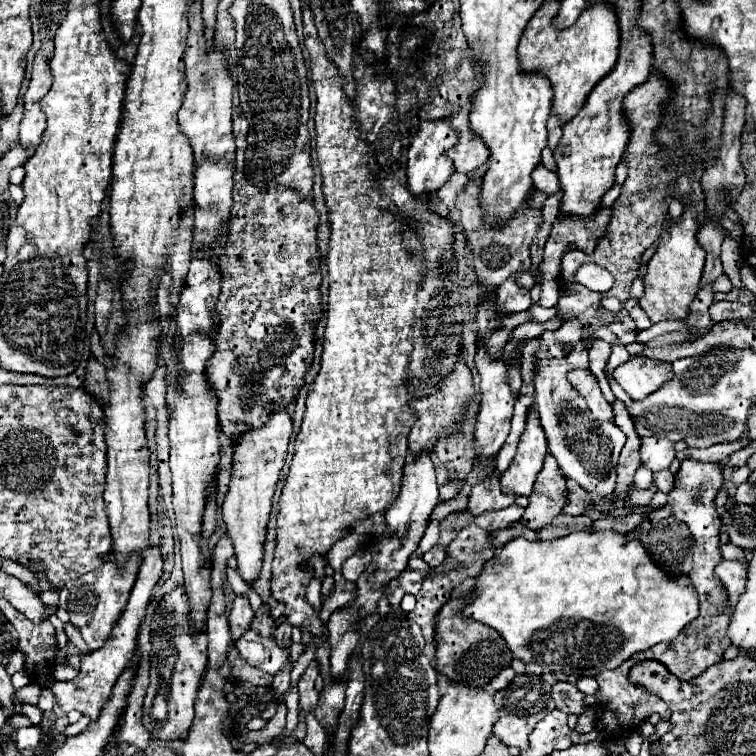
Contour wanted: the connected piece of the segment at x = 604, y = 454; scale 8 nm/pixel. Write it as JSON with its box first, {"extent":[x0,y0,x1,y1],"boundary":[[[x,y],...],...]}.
{"extent":[535,328,625,496],"boundary":[[[600,328],[595,332],[591,340],[581,339],[567,356],[556,359],[549,352],[547,346],[541,344],[541,352],[539,352],[539,364],[537,364],[537,376],[535,376],[535,404],[537,404],[537,412],[541,418],[541,426],[547,434],[547,442],[549,442],[549,452],[557,458],[559,468],[563,470],[563,476],[575,480],[583,490],[587,492],[595,492],[599,496],[609,496],[615,488],[615,466],[619,460],[619,452],[625,444],[625,434],[615,426],[615,424],[595,424],[595,420],[591,418],[591,412],[587,412],[587,404],[583,400],[583,396],[579,396],[571,384],[567,382],[567,372],[573,368],[588,367],[588,351],[592,347],[593,341],[603,339],[609,344],[616,342],[616,335],[608,328]]]}

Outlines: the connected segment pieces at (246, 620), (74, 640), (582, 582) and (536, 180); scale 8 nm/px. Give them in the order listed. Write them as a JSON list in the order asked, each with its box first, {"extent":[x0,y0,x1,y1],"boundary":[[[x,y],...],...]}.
[{"extent":[229,596,253,638],"boundary":[[[237,596],[233,606],[231,606],[231,612],[229,612],[229,620],[231,620],[231,632],[235,632],[235,638],[239,638],[251,624],[253,620],[253,610],[251,610],[251,604],[249,604],[249,598],[247,596]]]},{"extent":[65,624,89,656],"boundary":[[[65,624],[65,632],[67,632],[69,642],[71,642],[75,648],[85,650],[85,652],[83,652],[83,656],[87,656],[87,654],[89,654],[89,648],[87,648],[87,644],[85,644],[85,640],[83,640],[83,636],[81,636],[79,628],[77,628],[77,626],[73,626],[73,624]]]},{"extent":[463,530,699,676],"boundary":[[[599,530],[599,532],[571,532],[567,536],[561,536],[557,540],[525,540],[525,538],[513,538],[505,546],[499,548],[497,556],[487,560],[481,568],[481,572],[475,576],[475,584],[463,592],[463,596],[469,596],[469,602],[463,608],[463,616],[483,622],[489,628],[497,630],[501,638],[511,648],[513,656],[519,658],[525,664],[541,664],[541,666],[557,666],[563,676],[597,676],[601,670],[617,668],[621,662],[625,662],[631,654],[639,650],[647,650],[659,642],[673,640],[683,626],[687,626],[699,612],[699,600],[695,596],[695,590],[691,584],[687,584],[687,578],[671,578],[663,576],[655,564],[651,564],[651,558],[645,554],[645,548],[637,540],[625,540],[625,536],[619,536],[611,530]]]},{"extent":[531,164,561,196],"boundary":[[[539,164],[539,166],[533,170],[531,180],[533,180],[533,186],[535,186],[539,192],[547,194],[547,196],[553,196],[555,192],[561,190],[561,184],[559,184],[559,180],[557,180],[557,174],[551,172],[551,170],[547,170],[543,164]]]}]

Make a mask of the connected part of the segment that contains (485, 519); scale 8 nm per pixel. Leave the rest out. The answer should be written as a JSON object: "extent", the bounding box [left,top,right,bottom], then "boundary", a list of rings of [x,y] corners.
{"extent":[475,504,525,532],"boundary":[[[511,504],[507,508],[495,512],[486,512],[483,516],[475,518],[475,524],[487,532],[492,532],[501,528],[507,528],[510,524],[521,520],[525,509],[519,508],[517,504]]]}

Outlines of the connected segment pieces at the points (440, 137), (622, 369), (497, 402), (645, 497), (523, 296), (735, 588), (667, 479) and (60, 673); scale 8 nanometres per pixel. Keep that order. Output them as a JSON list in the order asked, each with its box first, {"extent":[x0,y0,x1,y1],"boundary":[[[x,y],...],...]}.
[{"extent":[407,120,457,196],"boundary":[[[435,120],[435,122],[423,122],[417,130],[417,134],[413,136],[411,148],[409,148],[409,162],[407,162],[407,188],[411,190],[411,194],[415,192],[415,196],[421,196],[425,192],[437,192],[451,176],[453,172],[453,164],[447,156],[443,156],[443,152],[447,148],[451,148],[457,140],[457,132],[449,126],[449,122],[443,120]]]},{"extent":[613,356,673,400],"boundary":[[[637,356],[617,366],[613,378],[633,400],[643,400],[673,378],[673,364]]]},{"extent":[473,346,515,458],"boundary":[[[481,346],[481,350],[475,356],[475,368],[481,378],[481,402],[477,410],[477,422],[475,422],[475,438],[473,438],[473,450],[477,450],[479,458],[491,458],[495,456],[501,446],[505,444],[505,438],[511,428],[511,416],[513,416],[513,404],[515,396],[507,384],[507,370],[509,364],[503,362],[503,358],[489,358]]]},{"extent":[629,486,657,506],"boundary":[[[631,486],[631,488],[629,488],[629,502],[631,502],[633,506],[647,506],[647,504],[651,504],[655,492],[657,492],[655,486],[649,486],[649,488],[645,488],[645,490],[635,490],[635,488]]]},{"extent":[495,278,531,318],"boundary":[[[507,278],[499,288],[497,288],[497,300],[495,300],[495,310],[501,318],[523,312],[531,306],[529,290],[519,286],[513,278]]]},{"extent":[715,560,747,608],"boundary":[[[721,560],[715,566],[715,574],[723,582],[723,586],[727,590],[727,596],[729,596],[729,604],[733,608],[735,602],[737,602],[737,598],[745,592],[747,566],[741,564],[741,562],[737,562],[737,560]]]},{"extent":[653,470,675,494],"boundary":[[[669,470],[657,472],[657,474],[653,476],[653,482],[655,482],[655,486],[657,486],[661,492],[665,492],[665,494],[669,494],[669,492],[675,488],[675,476],[673,476]]]},{"extent":[55,664,77,680],"boundary":[[[57,664],[55,666],[55,680],[73,680],[77,676],[77,668],[69,666],[69,664]]]}]

